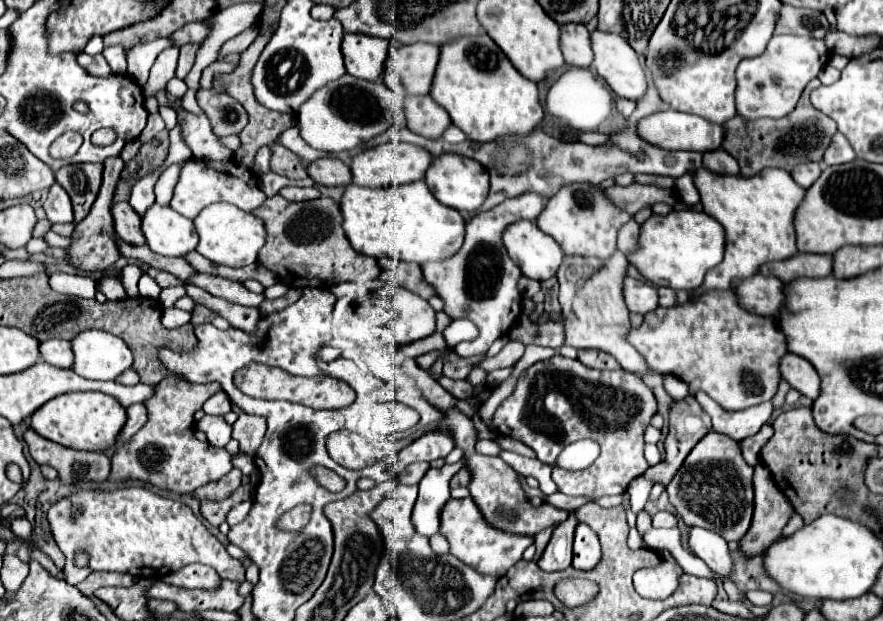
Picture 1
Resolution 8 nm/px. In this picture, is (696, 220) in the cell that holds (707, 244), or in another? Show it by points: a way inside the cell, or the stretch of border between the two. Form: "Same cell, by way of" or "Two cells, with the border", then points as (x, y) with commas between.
Same cell, by way of (707, 223)

